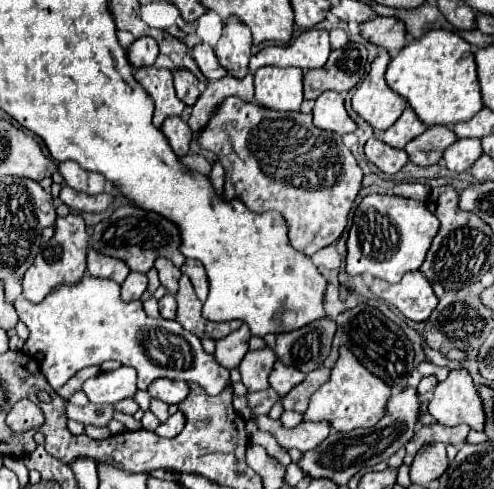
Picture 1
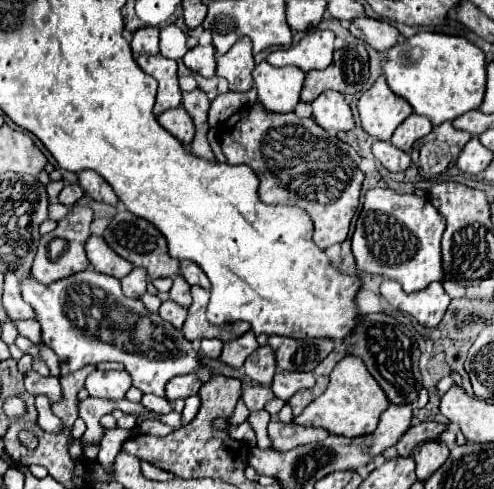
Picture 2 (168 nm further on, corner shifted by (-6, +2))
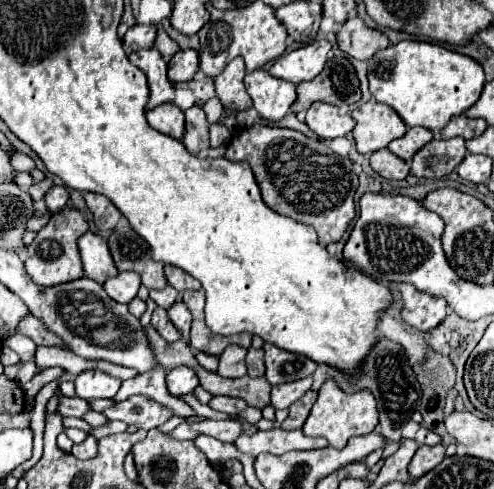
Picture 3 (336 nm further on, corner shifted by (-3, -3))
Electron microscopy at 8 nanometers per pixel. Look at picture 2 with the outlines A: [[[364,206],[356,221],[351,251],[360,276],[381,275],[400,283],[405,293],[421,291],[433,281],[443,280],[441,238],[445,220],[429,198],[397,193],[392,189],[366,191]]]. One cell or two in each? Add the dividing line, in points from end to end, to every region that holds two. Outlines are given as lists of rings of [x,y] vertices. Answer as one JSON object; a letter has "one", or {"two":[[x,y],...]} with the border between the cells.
{"A":"one"}

